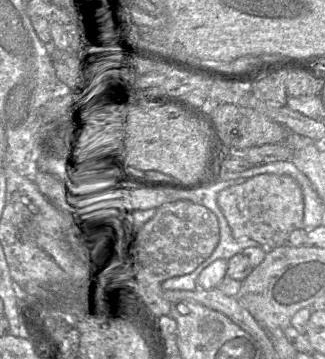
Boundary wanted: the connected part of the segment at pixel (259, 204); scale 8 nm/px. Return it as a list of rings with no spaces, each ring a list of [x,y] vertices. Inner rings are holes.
[[[262,174],[222,190],[218,205],[228,220],[233,236],[257,241],[266,249],[284,246],[296,229],[304,227],[304,198],[301,187],[288,175]]]

